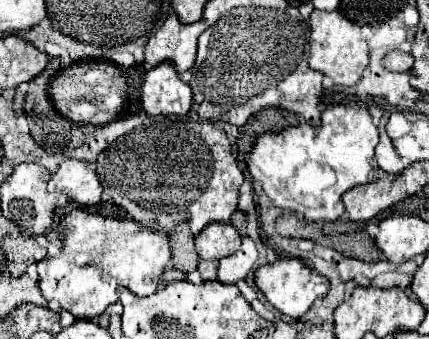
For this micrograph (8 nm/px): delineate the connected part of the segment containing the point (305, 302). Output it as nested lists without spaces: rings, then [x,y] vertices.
[[[280,258],[274,264],[266,264],[254,272],[254,282],[258,290],[266,296],[266,300],[280,310],[282,314],[290,318],[300,318],[302,314],[308,312],[308,308],[314,304],[316,298],[324,298],[330,284],[320,276],[316,270],[308,268],[302,260],[296,258]]]

